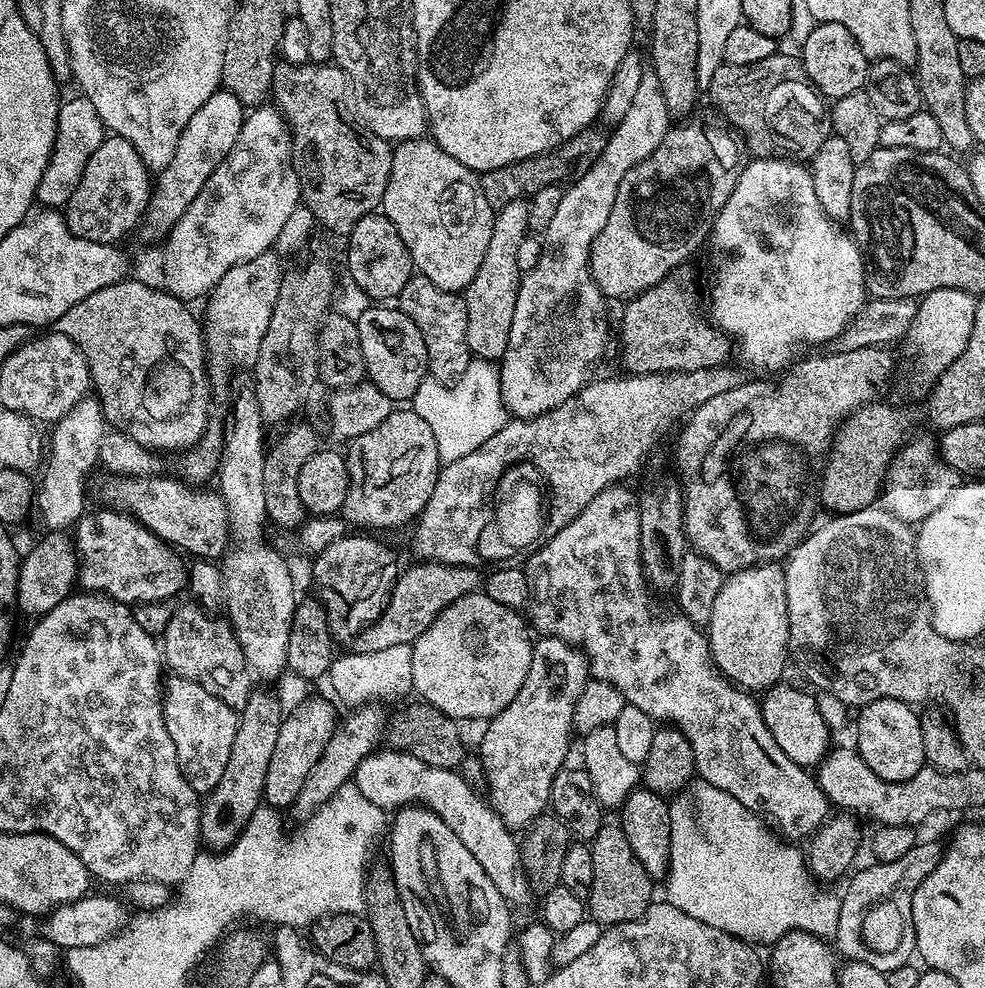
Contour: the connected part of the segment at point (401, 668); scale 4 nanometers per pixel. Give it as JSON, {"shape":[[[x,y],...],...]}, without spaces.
{"shape":[[[411,644],[390,646],[390,650],[373,652],[353,651],[352,656],[337,655],[328,667],[326,683],[332,687],[331,695],[341,705],[348,704],[349,709],[356,709],[364,704],[379,701],[379,696],[402,696],[413,691],[411,680]]]}

